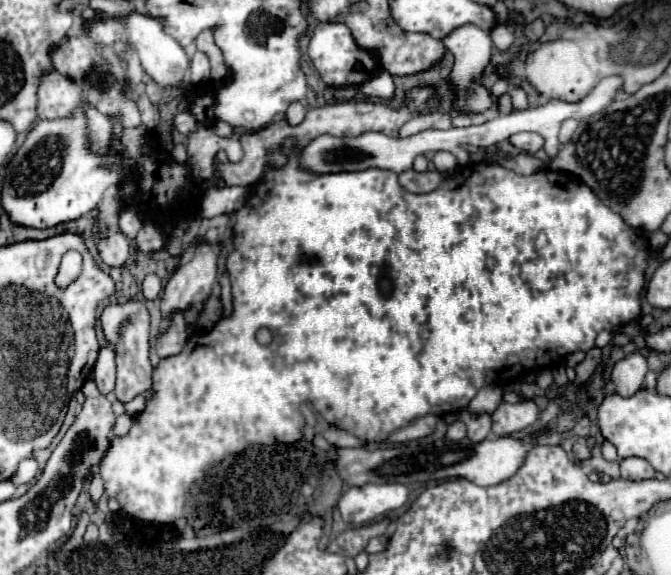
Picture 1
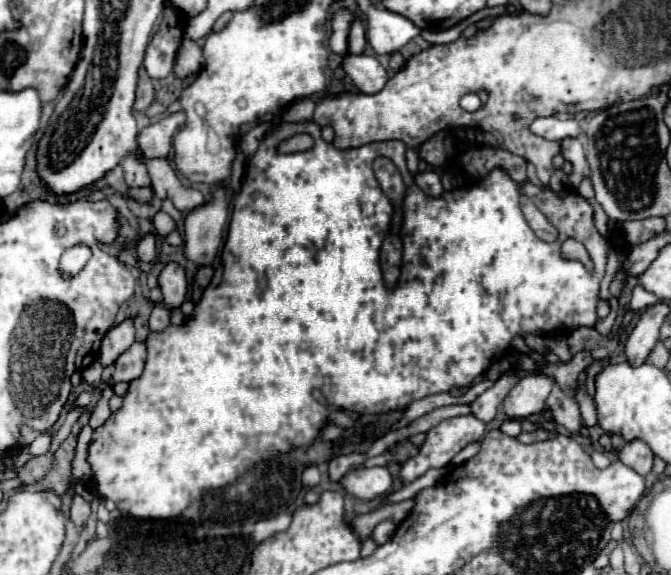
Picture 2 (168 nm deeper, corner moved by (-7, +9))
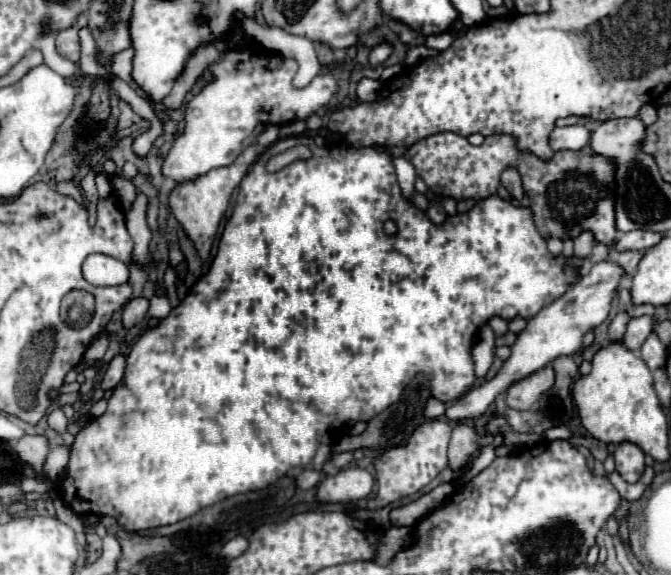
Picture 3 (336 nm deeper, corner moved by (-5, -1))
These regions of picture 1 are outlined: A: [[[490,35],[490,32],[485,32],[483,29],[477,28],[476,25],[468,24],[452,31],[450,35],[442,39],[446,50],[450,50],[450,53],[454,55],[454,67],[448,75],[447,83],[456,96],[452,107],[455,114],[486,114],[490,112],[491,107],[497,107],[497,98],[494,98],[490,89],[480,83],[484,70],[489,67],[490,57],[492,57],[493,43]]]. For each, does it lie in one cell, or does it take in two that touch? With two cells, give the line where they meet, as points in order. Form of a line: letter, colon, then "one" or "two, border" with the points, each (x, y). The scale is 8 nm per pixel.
A: one

